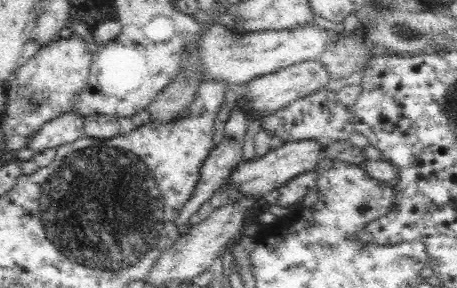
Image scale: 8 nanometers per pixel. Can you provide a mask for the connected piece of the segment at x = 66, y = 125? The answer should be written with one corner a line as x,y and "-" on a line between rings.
75,111
63,113
45,122
37,132
33,132
27,142
27,148
32,148
37,153
47,148
57,148
75,142
83,137
83,120
84,118

